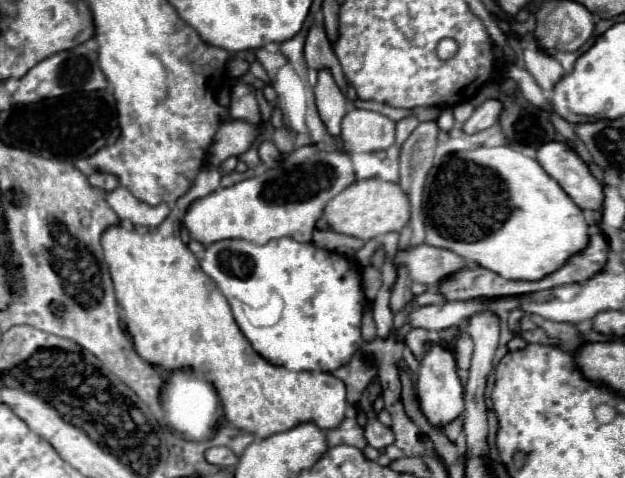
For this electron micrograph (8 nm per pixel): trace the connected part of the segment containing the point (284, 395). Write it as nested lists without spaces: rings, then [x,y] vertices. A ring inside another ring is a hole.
[[[215,166],[203,168],[191,190],[177,200],[175,208],[167,216],[167,220],[157,226],[155,230],[149,230],[147,234],[139,234],[137,230],[127,230],[123,226],[111,226],[101,236],[101,246],[105,252],[105,262],[109,264],[109,272],[115,284],[115,296],[119,306],[123,308],[123,320],[127,324],[127,332],[131,334],[135,342],[137,354],[155,364],[163,366],[165,370],[177,370],[177,368],[191,368],[195,372],[201,372],[215,388],[223,402],[225,418],[239,430],[255,434],[257,438],[269,438],[277,432],[285,432],[297,424],[313,422],[321,430],[337,428],[347,410],[347,390],[345,384],[327,372],[293,372],[285,366],[275,366],[267,362],[263,356],[259,356],[249,340],[239,330],[229,302],[223,298],[223,294],[213,288],[211,278],[203,274],[199,268],[197,258],[191,254],[191,250],[183,244],[181,232],[179,232],[179,220],[185,214],[187,206],[195,198],[203,198],[219,188],[221,172]]]

